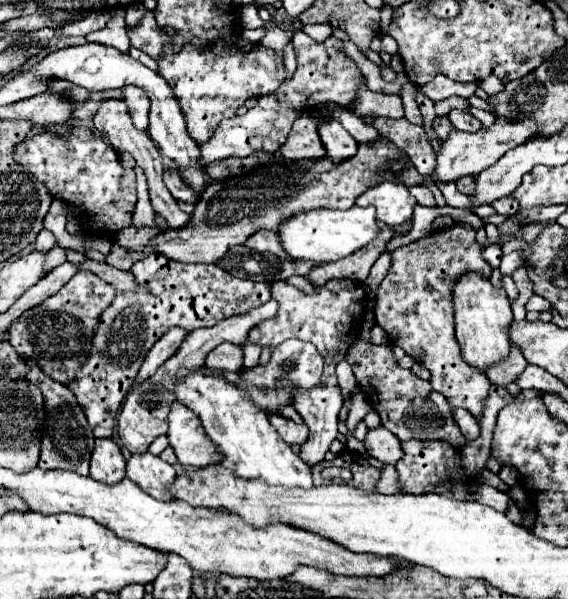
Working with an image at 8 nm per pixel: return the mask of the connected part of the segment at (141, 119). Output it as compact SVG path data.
M129 85L125 87L125 99L123 99L129 107L129 113L131 113L131 119L133 119L133 125L139 129L139 131L145 131L149 127L149 121L147 121L147 113L149 113L149 97L135 85Z

